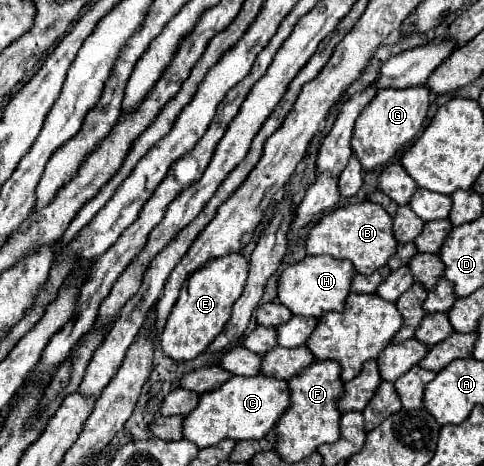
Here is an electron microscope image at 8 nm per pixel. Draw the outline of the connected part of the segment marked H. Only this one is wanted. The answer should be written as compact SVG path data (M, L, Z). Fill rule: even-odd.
M314 255L306 257L290 267L286 267L278 281L278 301L286 305L294 315L304 317L322 317L328 311L344 311L346 297L350 295L352 279L356 271L350 261L334 259L330 255Z

